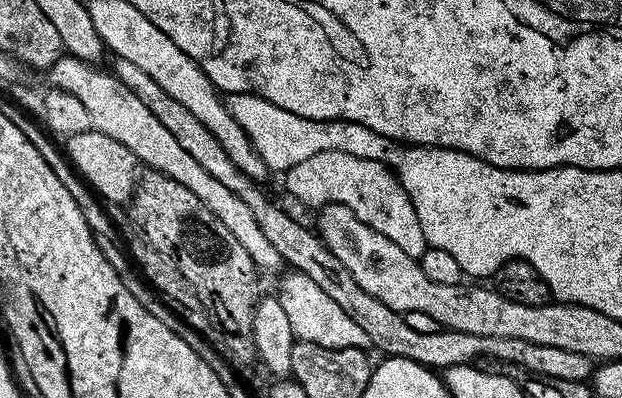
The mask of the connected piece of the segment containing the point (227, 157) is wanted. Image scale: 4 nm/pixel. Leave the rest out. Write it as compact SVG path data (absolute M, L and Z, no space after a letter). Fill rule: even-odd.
M117 57L114 62L111 69L115 76L132 93L139 95L143 103L147 103L147 111L151 111L151 115L155 115L155 119L159 119L159 123L163 123L163 127L167 127L171 135L175 135L175 143L179 143L179 147L183 147L183 151L187 151L187 155L191 155L191 159L195 159L195 163L199 163L199 167L203 167L207 175L219 179L219 183L223 183L227 191L235 191L235 195L239 195L239 199L243 199L243 203L251 207L251 215L255 215L259 227L263 227L268 241L277 249L282 260L287 265L290 264L290 268L311 277L322 291L325 291L340 307L343 307L347 315L351 316L365 331L375 351L381 351L384 356L411 358L420 365L424 365L425 368L439 371L451 366L472 364L476 360L475 357L487 355L509 363L523 365L527 370L539 374L539 377L551 377L547 379L553 381L586 382L596 372L597 365L594 358L559 347L546 347L542 344L527 343L526 340L521 339L473 336L468 335L467 332L453 330L434 329L427 333L420 333L409 327L402 314L389 309L387 305L371 297L355 283L351 273L333 253L329 252L310 226L308 229L303 222L296 221L287 210L272 205L268 195L257 186L260 184L243 171L239 171L239 167L233 162L231 155L223 147L223 143L219 143L219 139L211 135L208 127L199 123L199 119L195 119L195 115L191 115L191 111L187 111L183 103L179 103L177 99L171 99L171 95L167 95L167 91L163 91L163 87L159 87L159 83L151 79L151 75L146 75L141 68L135 67L135 63L122 57Z

